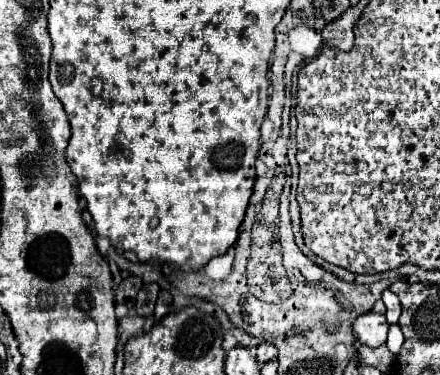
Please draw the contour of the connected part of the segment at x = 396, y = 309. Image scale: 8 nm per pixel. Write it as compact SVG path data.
M385 290L385 292L383 292L383 304L385 304L385 308L387 308L387 312L385 312L387 322L389 322L389 324L395 324L395 322L399 320L399 316L401 316L401 304L399 304L399 300L395 298L393 292Z

